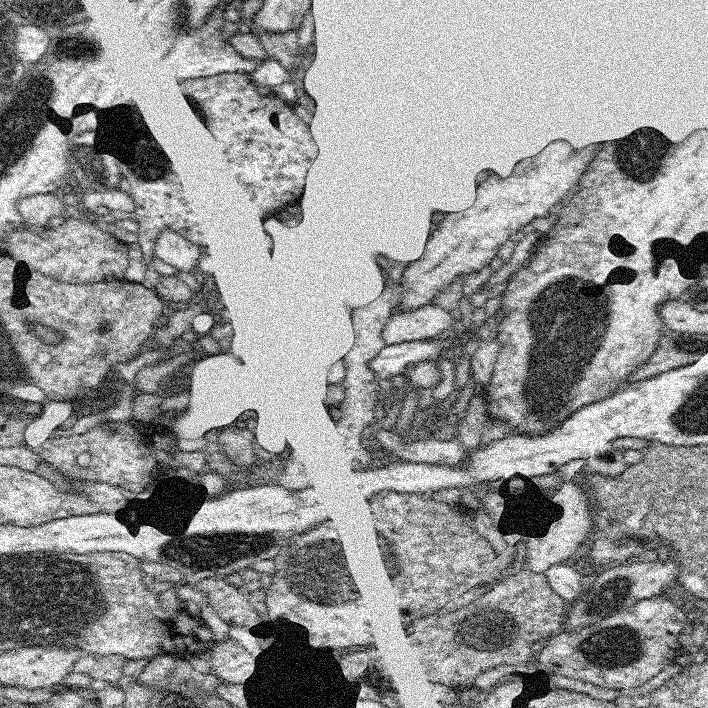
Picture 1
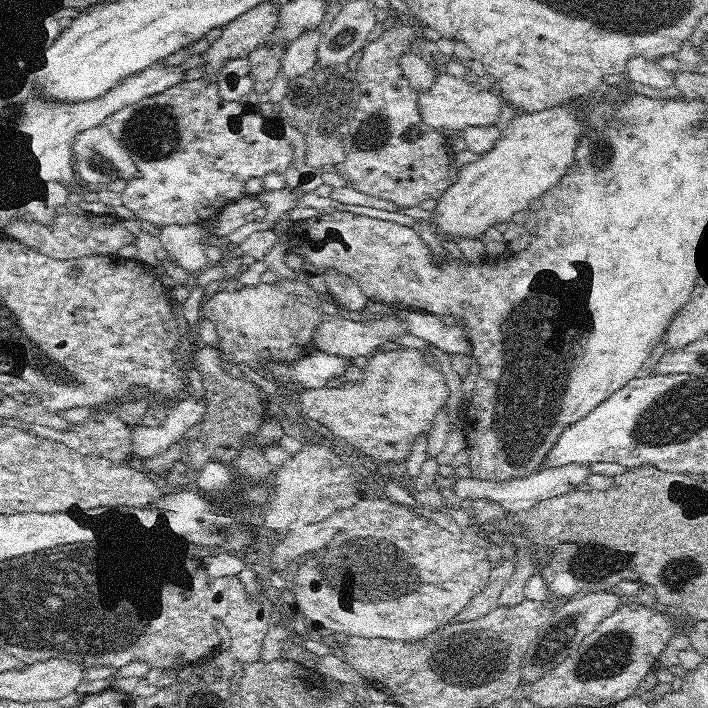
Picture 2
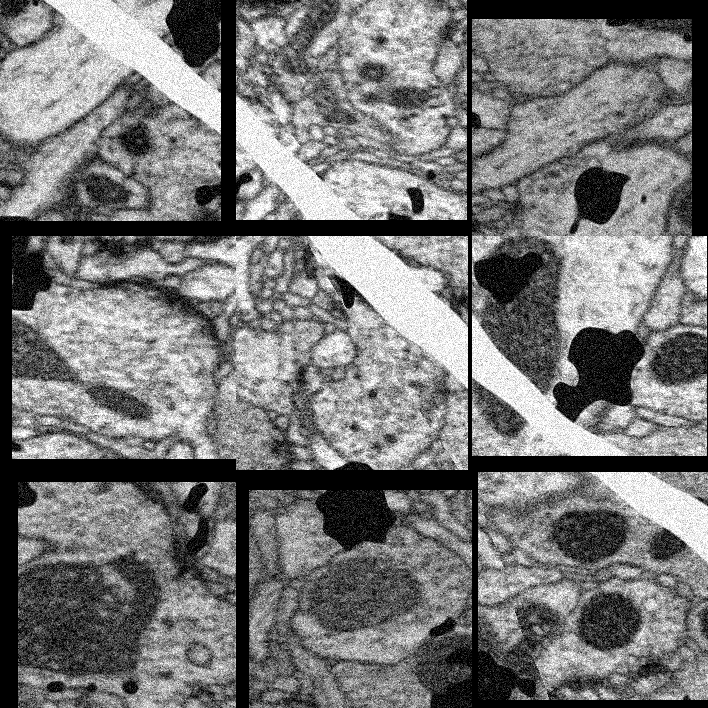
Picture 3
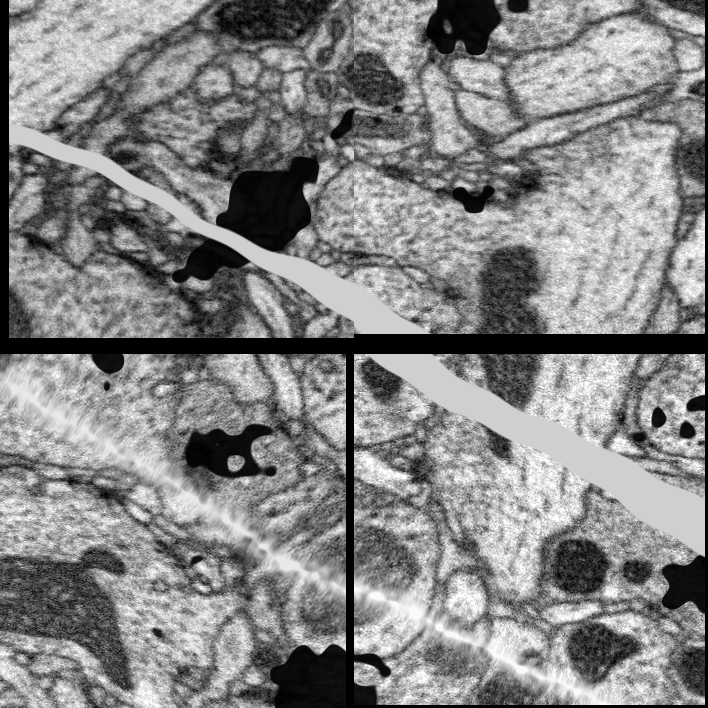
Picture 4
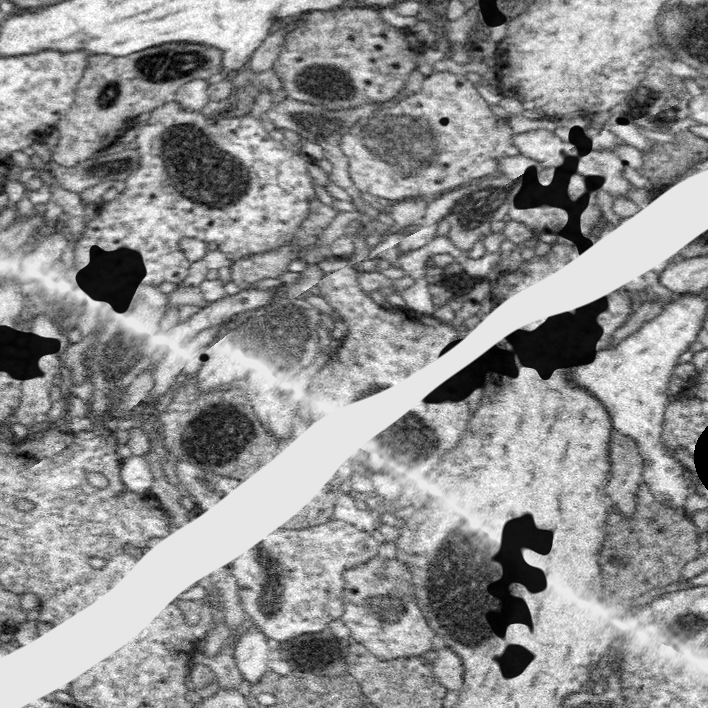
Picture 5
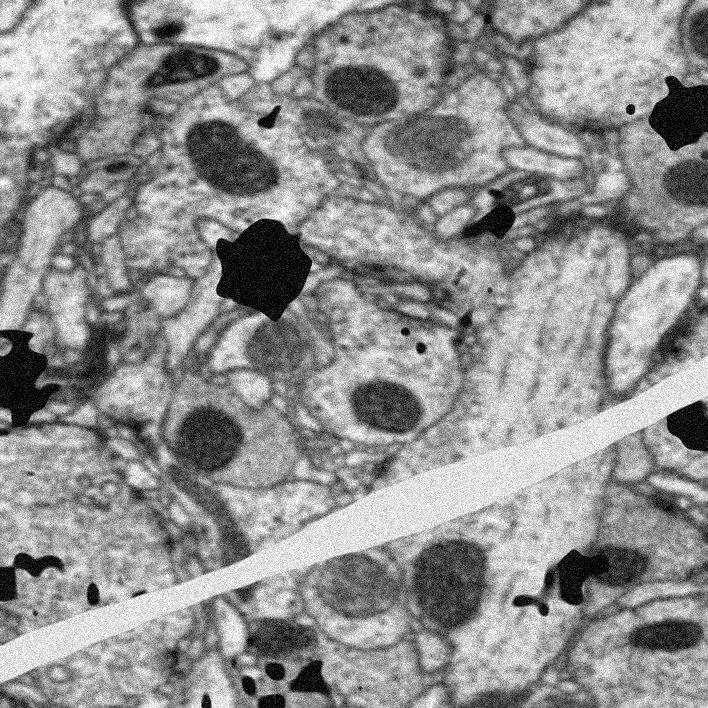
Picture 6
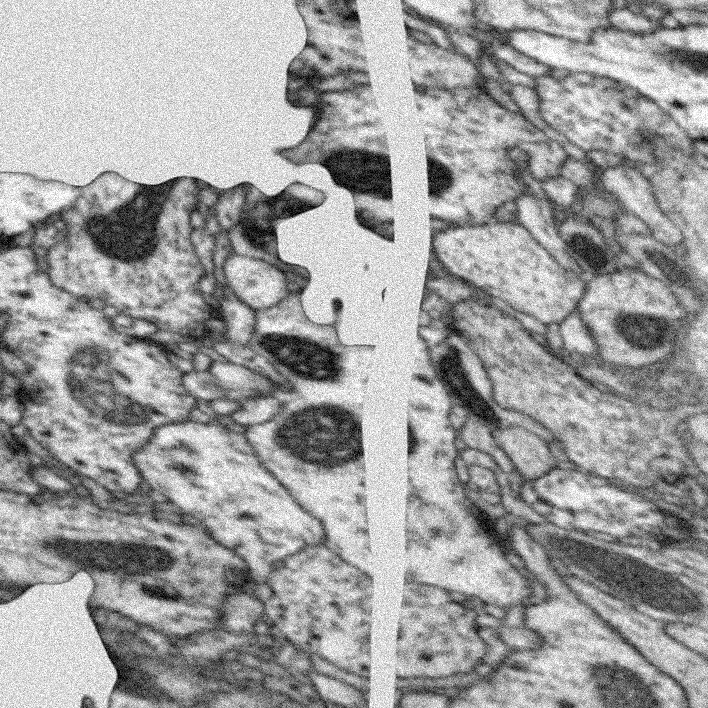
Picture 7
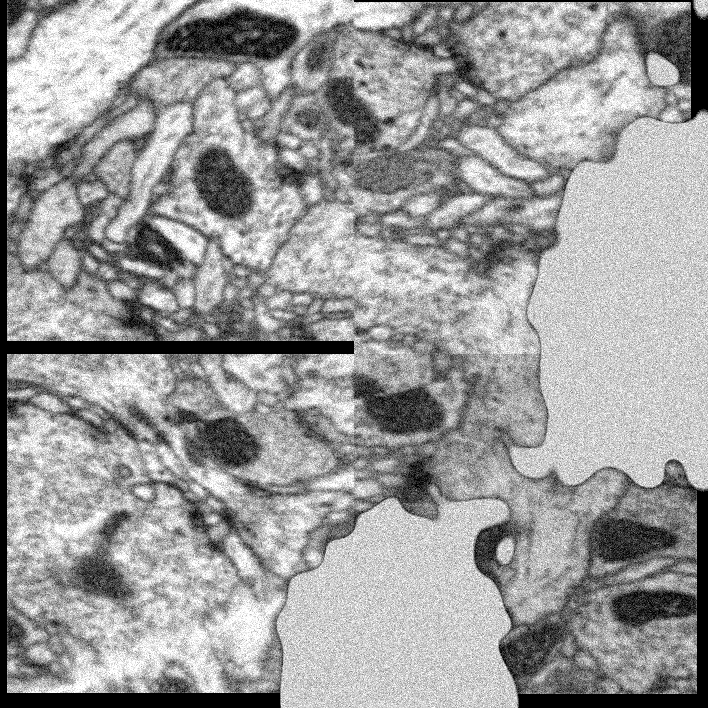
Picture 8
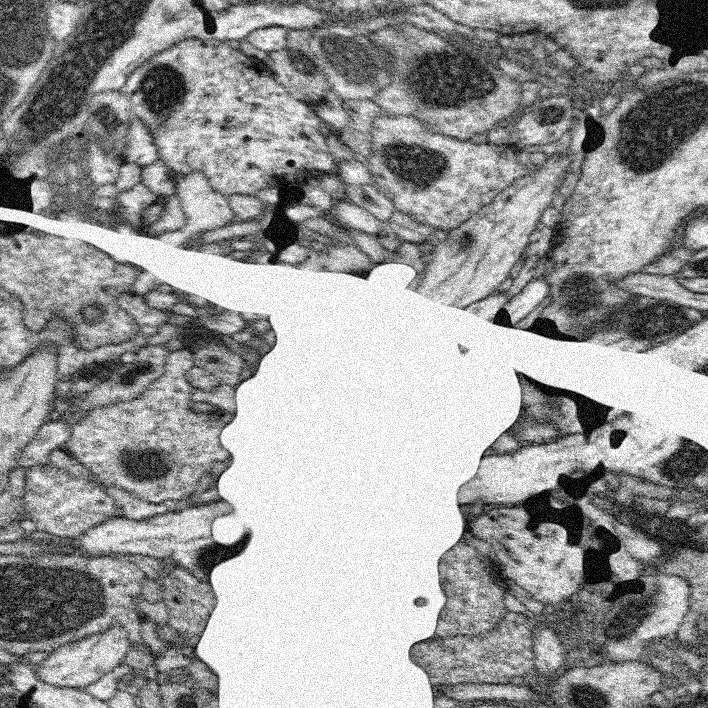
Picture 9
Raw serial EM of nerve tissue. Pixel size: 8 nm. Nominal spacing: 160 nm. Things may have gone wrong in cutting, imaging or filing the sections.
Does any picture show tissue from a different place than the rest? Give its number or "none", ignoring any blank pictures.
7

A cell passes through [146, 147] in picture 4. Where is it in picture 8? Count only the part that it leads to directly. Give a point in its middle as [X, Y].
[188, 243]

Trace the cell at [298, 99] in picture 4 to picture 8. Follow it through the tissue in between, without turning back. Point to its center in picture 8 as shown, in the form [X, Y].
[263, 11]

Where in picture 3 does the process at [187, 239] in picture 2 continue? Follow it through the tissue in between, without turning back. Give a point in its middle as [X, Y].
[211, 283]

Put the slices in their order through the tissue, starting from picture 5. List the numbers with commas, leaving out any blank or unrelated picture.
5, 6, 8, 4, 3, 2, 1, 9

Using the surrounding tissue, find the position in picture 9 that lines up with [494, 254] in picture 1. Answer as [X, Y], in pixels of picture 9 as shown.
[508, 254]

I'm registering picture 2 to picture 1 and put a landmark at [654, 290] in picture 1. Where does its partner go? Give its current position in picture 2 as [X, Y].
[643, 300]

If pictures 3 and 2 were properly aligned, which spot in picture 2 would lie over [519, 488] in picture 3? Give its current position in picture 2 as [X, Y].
[508, 525]

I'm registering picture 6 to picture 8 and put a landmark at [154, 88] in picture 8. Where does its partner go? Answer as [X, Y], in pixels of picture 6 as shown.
[158, 71]

